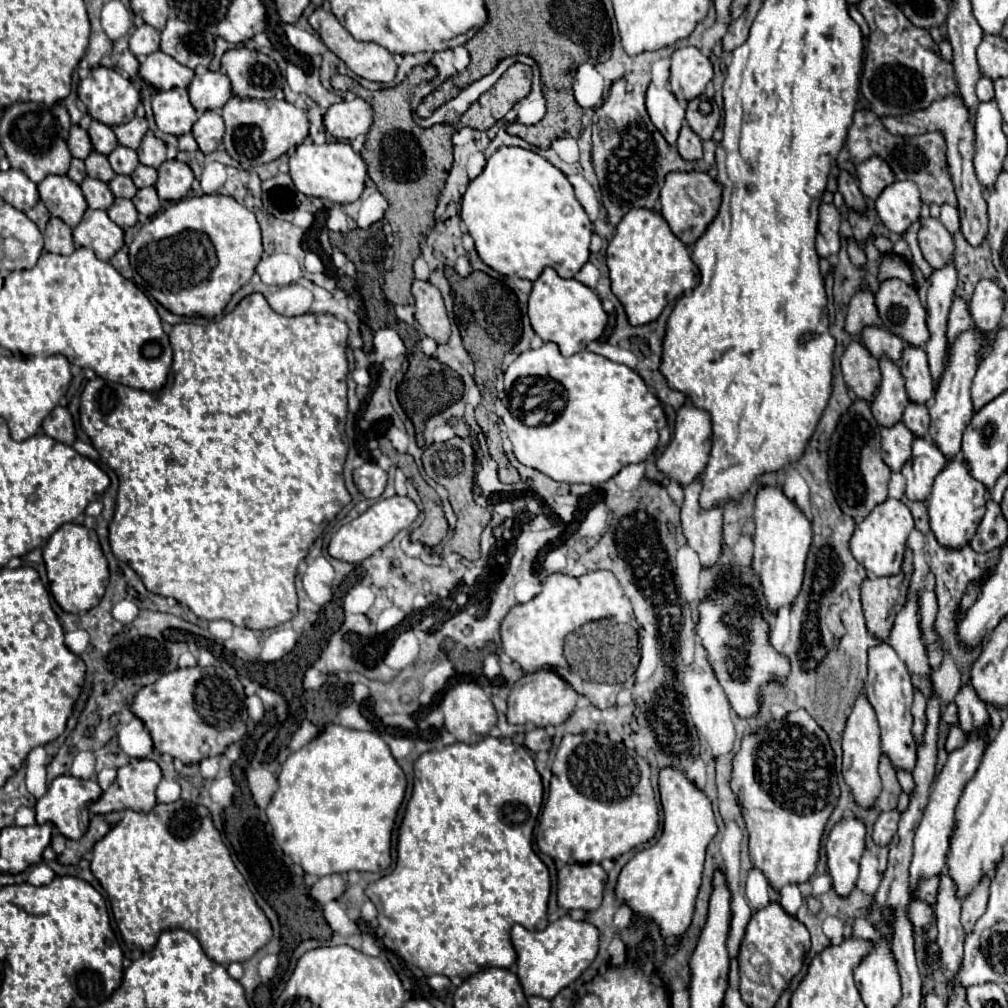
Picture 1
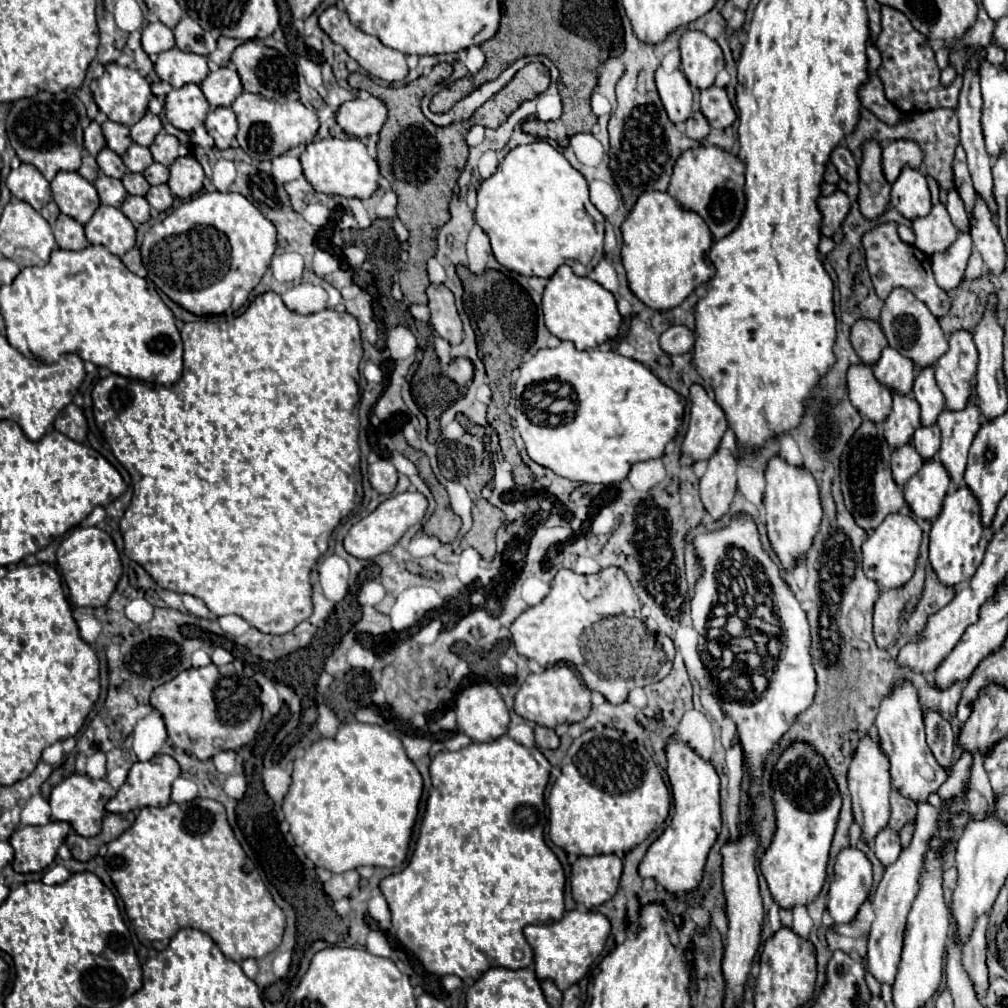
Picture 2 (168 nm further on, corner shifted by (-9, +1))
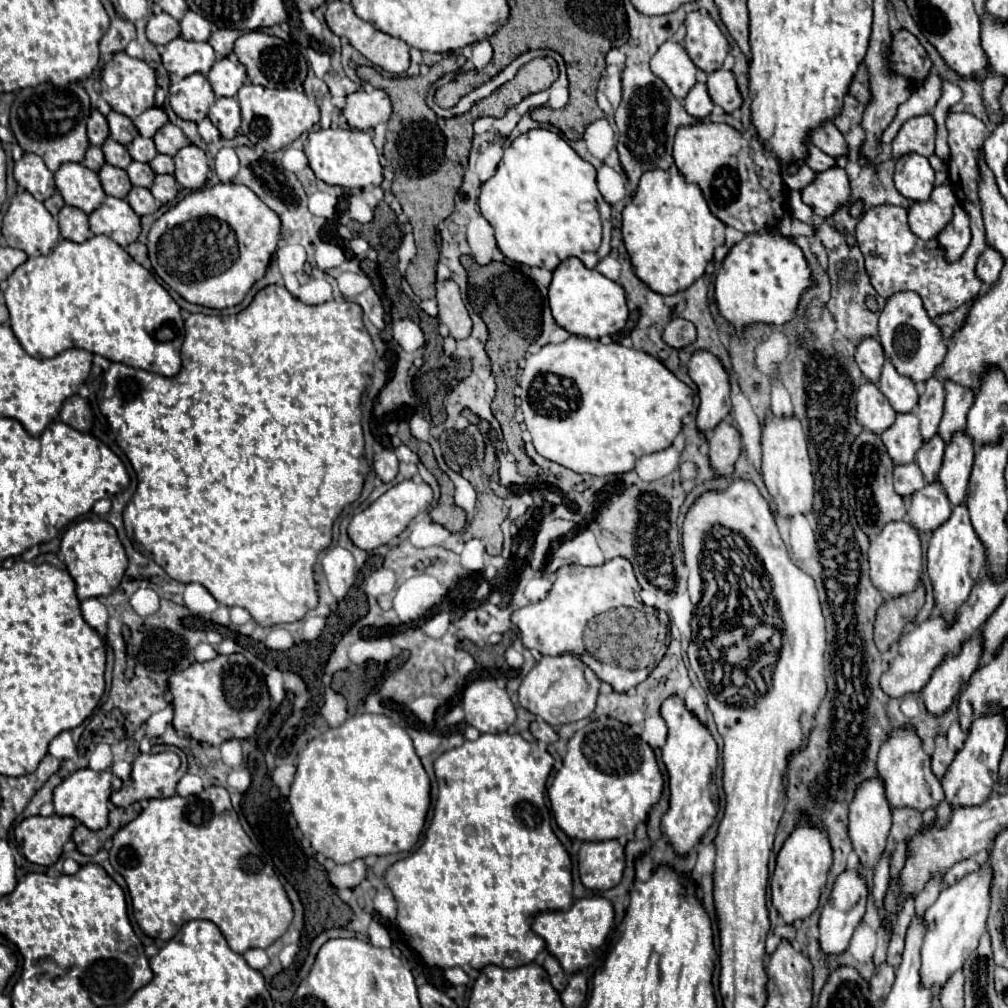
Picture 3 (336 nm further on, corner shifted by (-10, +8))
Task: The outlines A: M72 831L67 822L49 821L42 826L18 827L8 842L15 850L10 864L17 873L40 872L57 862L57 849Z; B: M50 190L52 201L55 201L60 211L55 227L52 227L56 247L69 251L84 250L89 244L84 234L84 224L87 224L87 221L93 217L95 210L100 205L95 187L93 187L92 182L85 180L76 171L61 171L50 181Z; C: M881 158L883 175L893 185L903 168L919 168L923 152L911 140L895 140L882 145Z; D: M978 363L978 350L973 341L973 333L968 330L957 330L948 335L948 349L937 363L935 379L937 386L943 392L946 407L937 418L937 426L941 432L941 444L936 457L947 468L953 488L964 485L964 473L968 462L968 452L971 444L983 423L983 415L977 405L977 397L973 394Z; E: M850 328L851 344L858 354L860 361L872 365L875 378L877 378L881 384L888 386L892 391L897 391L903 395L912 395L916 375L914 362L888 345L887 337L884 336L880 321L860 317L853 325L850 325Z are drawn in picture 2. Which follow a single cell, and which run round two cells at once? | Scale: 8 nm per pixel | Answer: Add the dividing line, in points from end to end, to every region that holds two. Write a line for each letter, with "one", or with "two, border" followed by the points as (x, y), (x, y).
A: one
B: two, border (60, 213), (70, 215), (83, 225)
C: one
D: two, border (973, 394), (961, 409), (952, 410), (945, 407)
E: two, border (888, 345), (880, 352), (873, 365)

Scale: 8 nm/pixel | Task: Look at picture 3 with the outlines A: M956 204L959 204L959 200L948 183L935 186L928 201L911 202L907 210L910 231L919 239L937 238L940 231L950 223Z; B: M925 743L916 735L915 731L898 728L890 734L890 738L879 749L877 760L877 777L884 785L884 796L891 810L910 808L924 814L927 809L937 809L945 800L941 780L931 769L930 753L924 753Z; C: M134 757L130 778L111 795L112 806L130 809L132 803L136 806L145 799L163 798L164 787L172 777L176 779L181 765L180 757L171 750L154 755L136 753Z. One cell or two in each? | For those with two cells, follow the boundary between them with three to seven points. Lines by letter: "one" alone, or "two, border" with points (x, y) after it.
A: one
B: one
C: one

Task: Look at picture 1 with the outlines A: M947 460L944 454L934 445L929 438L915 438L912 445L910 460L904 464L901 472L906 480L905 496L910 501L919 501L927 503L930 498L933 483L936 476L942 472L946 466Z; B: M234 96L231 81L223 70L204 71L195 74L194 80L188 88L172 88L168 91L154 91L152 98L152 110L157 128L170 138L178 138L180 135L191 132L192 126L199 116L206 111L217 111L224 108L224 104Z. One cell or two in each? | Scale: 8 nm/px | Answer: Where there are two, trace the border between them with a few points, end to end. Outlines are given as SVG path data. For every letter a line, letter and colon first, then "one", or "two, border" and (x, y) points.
A: one
B: two, border (187, 88), (191, 105), (199, 115)

